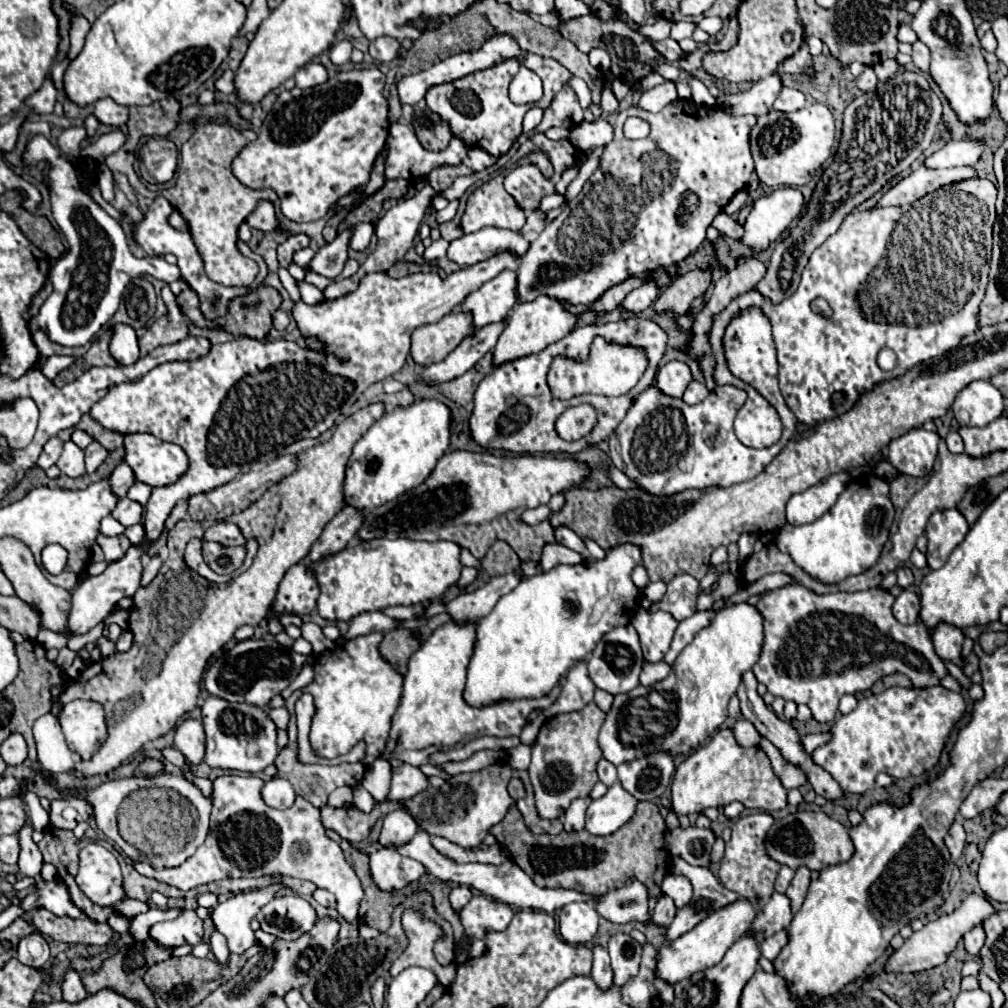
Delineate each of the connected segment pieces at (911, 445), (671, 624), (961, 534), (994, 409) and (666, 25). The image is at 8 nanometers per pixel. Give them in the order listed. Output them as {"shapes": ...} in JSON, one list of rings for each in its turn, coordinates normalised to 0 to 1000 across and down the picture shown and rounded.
{"shapes":[[[[903,426],[881,441],[881,455],[891,469],[919,473],[927,465],[931,439],[931,430],[919,426]]],[[[635,604],[629,610],[627,620],[631,628],[635,630],[639,654],[645,658],[657,656],[659,648],[665,644],[673,616],[665,608],[659,608],[659,606],[645,608],[641,604]]],[[[946,503],[946,505],[935,505],[925,509],[921,521],[919,521],[919,533],[921,533],[921,563],[923,564],[933,564],[942,549],[956,537],[962,521],[956,515],[956,511]]],[[[964,378],[948,392],[944,410],[952,422],[976,424],[996,410],[996,394],[982,378]]],[[[653,17],[649,25],[637,23],[635,33],[643,35],[643,37],[647,37],[647,39],[661,39],[661,37],[665,37],[665,21],[659,21],[657,17]]]]}

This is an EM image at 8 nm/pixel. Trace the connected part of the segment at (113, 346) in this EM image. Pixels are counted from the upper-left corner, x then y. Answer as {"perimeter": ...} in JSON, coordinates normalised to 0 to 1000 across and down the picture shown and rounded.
{"perimeter":[[[113,322],[111,324],[111,338],[109,338],[109,350],[117,358],[117,362],[131,362],[139,356],[139,346],[135,338],[135,330],[127,322]]]}

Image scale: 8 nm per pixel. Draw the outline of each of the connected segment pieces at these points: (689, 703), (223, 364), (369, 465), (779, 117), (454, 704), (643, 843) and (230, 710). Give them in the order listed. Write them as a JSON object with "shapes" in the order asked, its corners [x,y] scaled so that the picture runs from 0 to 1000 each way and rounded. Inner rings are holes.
{"shapes":[[[[738,596],[712,606],[706,612],[704,620],[692,626],[688,636],[677,644],[677,648],[667,658],[667,666],[661,674],[647,680],[645,686],[641,686],[641,682],[635,680],[625,688],[609,691],[609,699],[601,707],[601,715],[593,731],[597,749],[605,757],[615,759],[619,755],[627,755],[631,751],[643,749],[651,743],[673,749],[692,741],[702,729],[706,729],[718,717],[722,709],[722,695],[730,688],[738,668],[746,666],[746,662],[754,654],[756,640],[758,640],[758,612],[754,612],[754,606],[748,600]]],[[[498,251],[498,253],[492,253],[484,259],[478,259],[478,261],[472,261],[468,265],[462,265],[462,267],[456,267],[448,273],[444,273],[442,277],[437,277],[435,271],[409,271],[409,273],[403,273],[403,275],[397,275],[397,277],[391,277],[387,275],[385,271],[367,271],[365,275],[361,275],[355,283],[353,289],[337,295],[337,297],[331,297],[331,299],[319,299],[315,303],[304,303],[304,301],[294,301],[292,307],[290,307],[290,313],[296,320],[296,326],[300,332],[312,332],[312,334],[317,334],[317,338],[321,338],[325,342],[325,348],[327,352],[317,352],[317,350],[308,350],[306,352],[306,346],[300,346],[296,344],[292,338],[256,338],[256,336],[232,336],[232,338],[226,338],[226,340],[220,340],[220,342],[210,342],[208,350],[196,358],[188,358],[188,360],[163,360],[155,366],[151,366],[147,372],[143,372],[139,378],[135,380],[117,380],[117,382],[111,382],[107,386],[107,390],[89,406],[89,414],[99,420],[101,424],[109,426],[109,428],[117,428],[121,432],[127,432],[127,430],[151,430],[153,434],[161,436],[161,438],[169,438],[169,439],[175,439],[179,441],[185,449],[187,449],[187,455],[188,455],[188,463],[187,467],[173,479],[173,481],[167,481],[167,483],[155,483],[149,491],[149,497],[145,501],[145,519],[143,519],[143,525],[145,525],[145,535],[147,537],[153,537],[157,535],[157,531],[161,529],[161,523],[163,523],[163,517],[165,513],[169,511],[171,503],[179,497],[179,495],[187,495],[188,491],[192,489],[202,489],[202,487],[208,487],[208,485],[214,485],[226,477],[232,475],[232,471],[238,471],[238,469],[244,469],[250,465],[250,459],[256,457],[258,453],[262,451],[278,451],[280,445],[296,436],[302,436],[302,434],[315,434],[317,430],[321,430],[323,426],[327,426],[335,414],[335,408],[337,408],[337,402],[357,384],[357,386],[363,386],[367,384],[369,380],[373,378],[381,378],[383,374],[391,372],[393,368],[399,366],[399,362],[403,360],[403,354],[407,350],[407,332],[413,324],[421,322],[421,320],[431,320],[435,316],[438,316],[440,313],[444,313],[446,309],[450,309],[452,305],[456,305],[460,301],[460,297],[470,291],[472,287],[476,287],[482,279],[490,277],[496,269],[500,267],[514,267],[514,255],[510,251]]],[[[419,396],[383,410],[351,441],[341,477],[343,499],[369,505],[419,481],[433,463],[433,457],[446,445],[446,422],[448,408],[435,396]]],[[[815,102],[802,104],[788,112],[764,110],[752,116],[744,132],[746,156],[752,178],[764,186],[794,186],[800,184],[810,168],[823,156],[827,144],[827,116]]],[[[450,616],[438,620],[429,628],[425,636],[407,652],[405,666],[401,670],[401,686],[397,701],[389,711],[387,735],[383,739],[383,753],[393,753],[395,739],[403,739],[403,743],[421,743],[425,739],[448,739],[464,729],[490,729],[490,731],[508,731],[518,725],[526,705],[544,703],[548,695],[552,695],[552,688],[556,688],[558,676],[548,684],[548,688],[534,693],[514,693],[514,695],[492,695],[488,699],[468,701],[460,695],[460,678],[462,664],[470,648],[472,638],[470,616]]],[[[635,795],[629,811],[613,824],[601,830],[591,830],[591,828],[585,828],[583,824],[571,824],[571,826],[558,824],[556,828],[530,828],[522,820],[518,809],[512,803],[506,803],[500,814],[496,814],[486,822],[492,834],[504,840],[508,854],[518,864],[522,864],[532,878],[562,880],[562,882],[571,882],[587,888],[597,888],[603,882],[617,880],[625,870],[631,870],[639,878],[643,878],[645,888],[653,888],[659,868],[665,866],[663,846],[659,844],[659,824],[661,824],[659,811],[655,809],[653,801],[645,795]]],[[[206,691],[200,699],[200,717],[204,723],[202,757],[208,761],[254,767],[270,759],[278,747],[274,737],[276,723],[262,701],[246,697],[228,697],[218,691]]]]}

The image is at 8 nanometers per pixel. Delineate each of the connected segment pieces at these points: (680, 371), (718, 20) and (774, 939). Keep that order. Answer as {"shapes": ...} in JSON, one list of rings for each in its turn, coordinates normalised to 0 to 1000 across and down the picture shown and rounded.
{"shapes":[[[[663,358],[661,362],[655,364],[651,372],[651,384],[665,394],[677,394],[685,378],[687,370],[679,358]]],[[[700,17],[698,21],[692,23],[692,27],[698,29],[700,33],[704,33],[704,35],[710,35],[716,29],[716,23],[718,23],[716,17]]],[[[774,924],[774,926],[768,926],[766,930],[760,930],[756,934],[756,947],[762,953],[768,953],[780,936],[782,936],[782,924]]]]}

